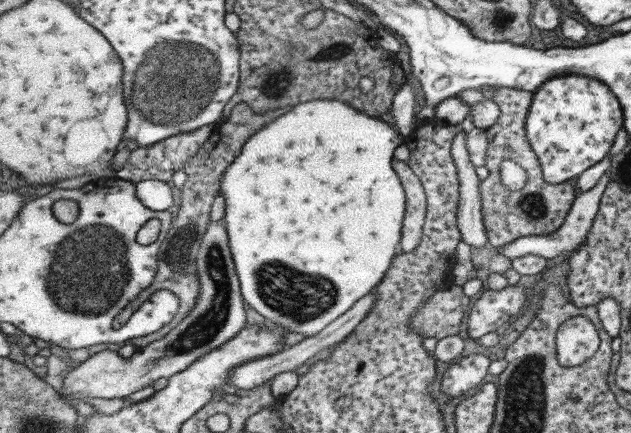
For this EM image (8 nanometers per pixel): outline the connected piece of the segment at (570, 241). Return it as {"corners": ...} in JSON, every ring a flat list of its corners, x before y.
{"corners":[[605,174,597,181,595,186,592,186,585,192,579,192,577,198,573,200,573,206,569,208,569,212,567,212,567,216,565,216,565,222,562,222,561,226,559,226,555,232,551,232,551,234,544,236,522,237,521,239,513,241,511,244,506,244,501,248,495,248,495,253,513,260,521,256,527,256,528,254,539,254,545,258,553,258,558,254,571,252,574,248,577,248,583,241,585,241,593,217,597,212,600,196,602,195,607,183,608,175]]}

